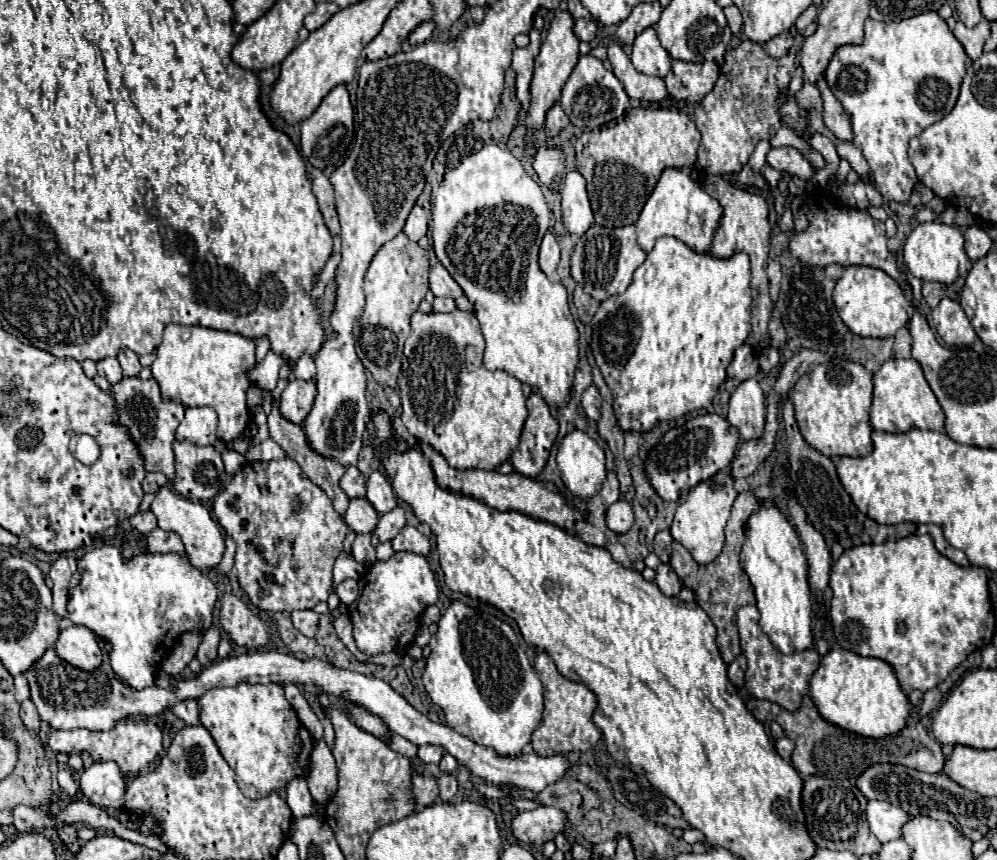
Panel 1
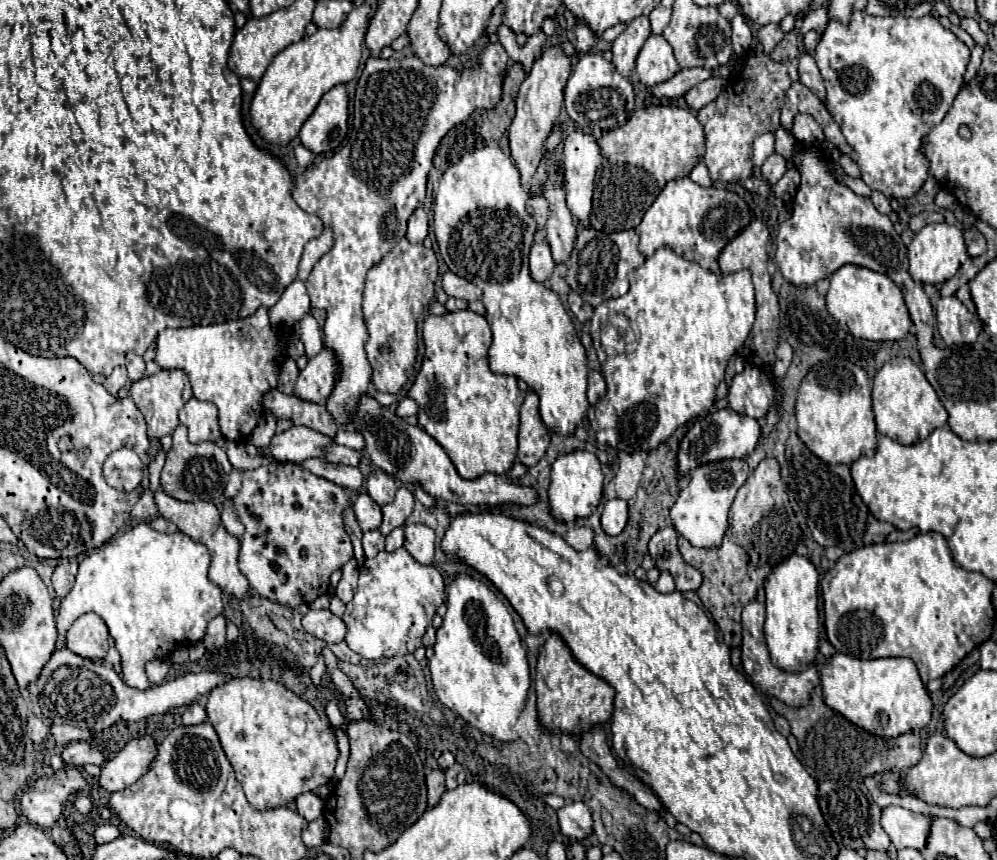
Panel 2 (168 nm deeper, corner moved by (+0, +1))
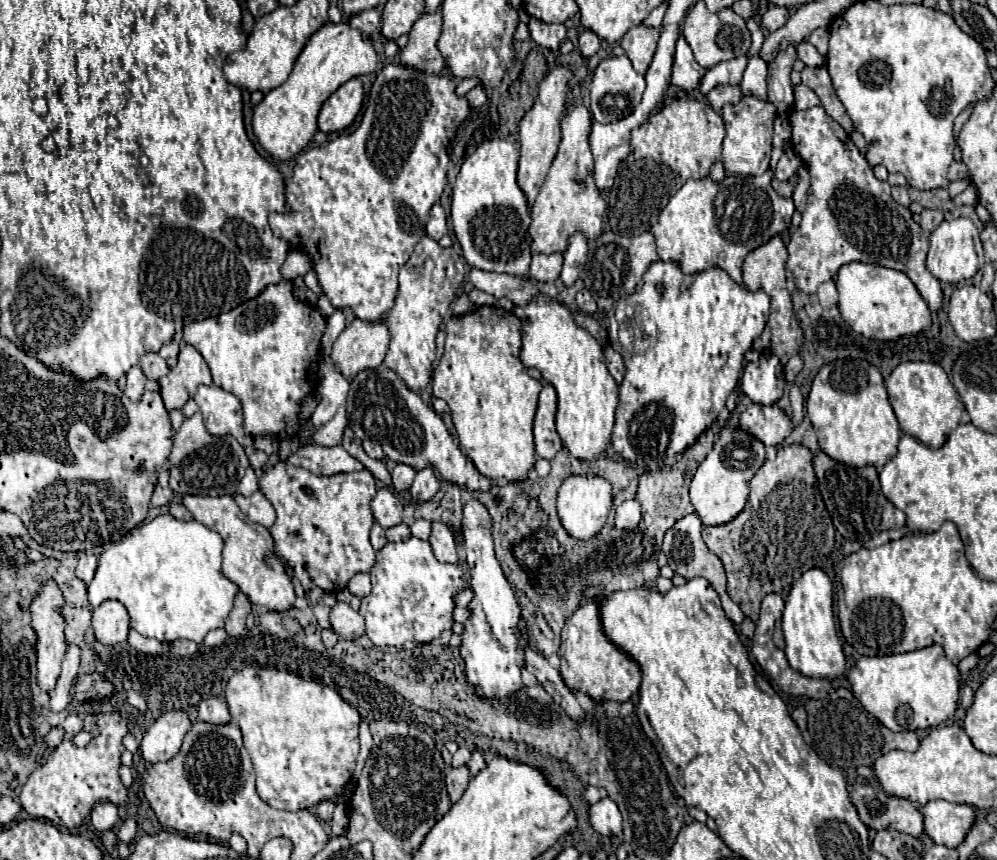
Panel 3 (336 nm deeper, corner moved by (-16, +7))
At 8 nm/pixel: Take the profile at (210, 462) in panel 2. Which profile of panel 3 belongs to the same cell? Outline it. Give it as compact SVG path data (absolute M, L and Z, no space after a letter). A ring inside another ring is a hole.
M202 414L186 418L182 426L172 434L172 452L170 462L170 488L178 494L206 494L206 496L236 496L238 482L244 476L244 470L250 466L244 454L242 444L234 436L212 436L204 422Z

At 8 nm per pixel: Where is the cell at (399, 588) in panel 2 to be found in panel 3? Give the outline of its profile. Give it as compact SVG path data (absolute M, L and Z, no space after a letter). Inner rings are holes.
M410 538L404 542L388 542L376 552L376 564L370 572L372 592L362 598L360 614L366 620L368 638L384 646L402 646L406 642L428 644L452 628L454 598L466 588L464 572L458 564L442 564L436 560L430 542Z

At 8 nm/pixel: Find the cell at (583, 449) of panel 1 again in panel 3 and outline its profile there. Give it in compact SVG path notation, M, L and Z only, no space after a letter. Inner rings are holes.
M572 476L568 478L558 492L558 516L564 530L576 540L590 540L606 524L608 512L612 508L612 486L604 478L586 478Z

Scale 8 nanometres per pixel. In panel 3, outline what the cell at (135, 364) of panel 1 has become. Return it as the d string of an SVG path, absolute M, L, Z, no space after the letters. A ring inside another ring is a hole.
M144 354L140 358L140 368L142 368L144 376L150 380L160 380L162 376L166 376L170 372L166 360L160 354Z

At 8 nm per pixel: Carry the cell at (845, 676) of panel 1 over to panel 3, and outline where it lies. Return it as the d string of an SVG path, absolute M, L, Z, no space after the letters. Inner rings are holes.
M938 644L892 656L862 656L850 668L848 680L862 706L894 732L936 728L952 718L958 708L960 672Z

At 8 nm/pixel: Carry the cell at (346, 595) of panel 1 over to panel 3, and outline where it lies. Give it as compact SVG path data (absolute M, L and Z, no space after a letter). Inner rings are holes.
M368 574L352 576L350 582L348 582L348 590L350 590L350 594L354 594L358 598L368 596L368 592L370 592L370 576Z

